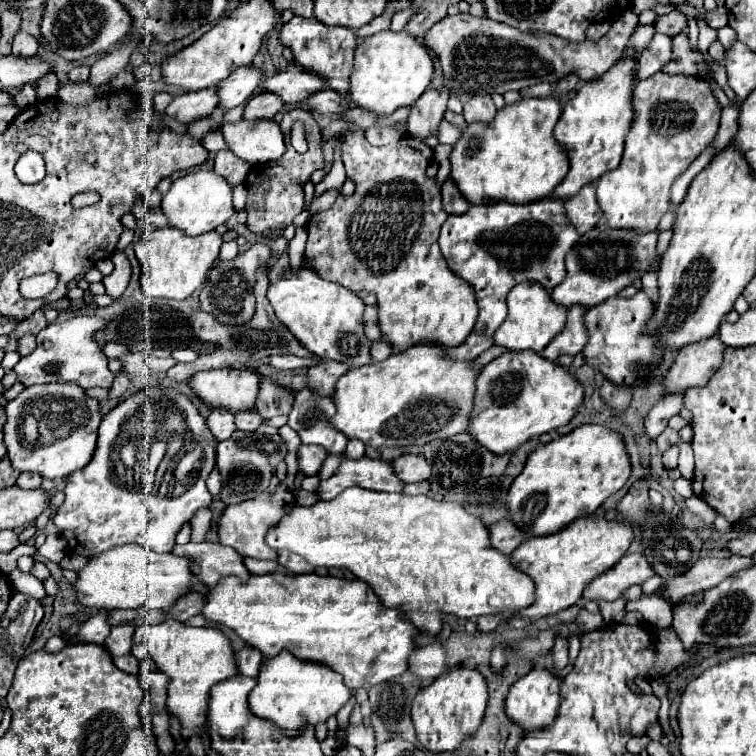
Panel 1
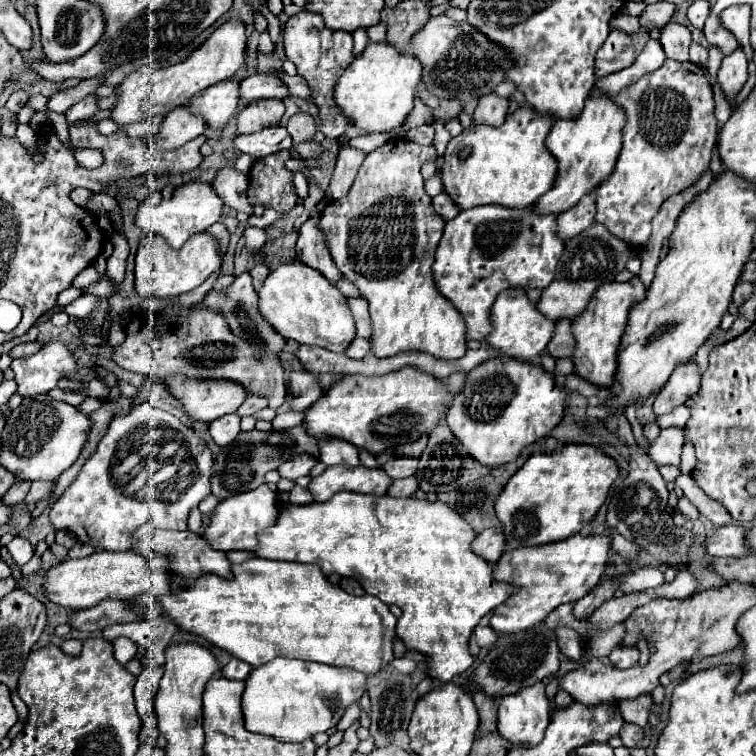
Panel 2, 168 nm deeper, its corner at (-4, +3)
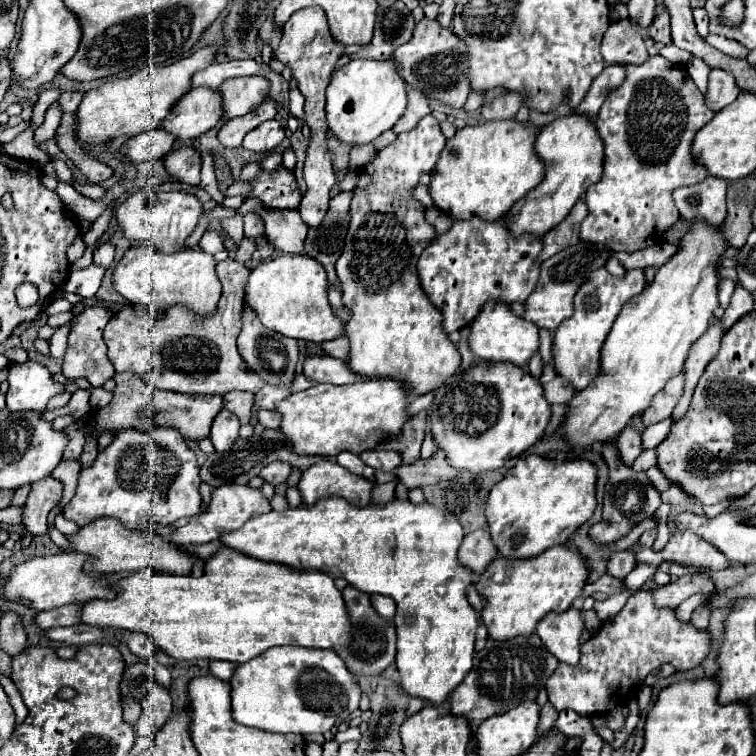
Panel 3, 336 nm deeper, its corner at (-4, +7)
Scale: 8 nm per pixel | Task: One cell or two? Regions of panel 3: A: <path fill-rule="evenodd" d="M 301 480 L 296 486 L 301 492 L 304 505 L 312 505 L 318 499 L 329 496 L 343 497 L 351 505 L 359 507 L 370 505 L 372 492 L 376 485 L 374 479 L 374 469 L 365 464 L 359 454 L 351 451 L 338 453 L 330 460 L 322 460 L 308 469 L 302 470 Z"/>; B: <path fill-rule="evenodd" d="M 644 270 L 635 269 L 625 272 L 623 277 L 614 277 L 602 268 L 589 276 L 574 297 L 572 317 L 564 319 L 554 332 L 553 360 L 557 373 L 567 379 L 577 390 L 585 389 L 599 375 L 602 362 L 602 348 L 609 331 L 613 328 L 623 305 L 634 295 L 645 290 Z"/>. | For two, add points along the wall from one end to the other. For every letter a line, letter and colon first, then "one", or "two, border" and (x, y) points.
A: two, border (331, 458), (352, 472), (361, 474), (373, 481)
B: one

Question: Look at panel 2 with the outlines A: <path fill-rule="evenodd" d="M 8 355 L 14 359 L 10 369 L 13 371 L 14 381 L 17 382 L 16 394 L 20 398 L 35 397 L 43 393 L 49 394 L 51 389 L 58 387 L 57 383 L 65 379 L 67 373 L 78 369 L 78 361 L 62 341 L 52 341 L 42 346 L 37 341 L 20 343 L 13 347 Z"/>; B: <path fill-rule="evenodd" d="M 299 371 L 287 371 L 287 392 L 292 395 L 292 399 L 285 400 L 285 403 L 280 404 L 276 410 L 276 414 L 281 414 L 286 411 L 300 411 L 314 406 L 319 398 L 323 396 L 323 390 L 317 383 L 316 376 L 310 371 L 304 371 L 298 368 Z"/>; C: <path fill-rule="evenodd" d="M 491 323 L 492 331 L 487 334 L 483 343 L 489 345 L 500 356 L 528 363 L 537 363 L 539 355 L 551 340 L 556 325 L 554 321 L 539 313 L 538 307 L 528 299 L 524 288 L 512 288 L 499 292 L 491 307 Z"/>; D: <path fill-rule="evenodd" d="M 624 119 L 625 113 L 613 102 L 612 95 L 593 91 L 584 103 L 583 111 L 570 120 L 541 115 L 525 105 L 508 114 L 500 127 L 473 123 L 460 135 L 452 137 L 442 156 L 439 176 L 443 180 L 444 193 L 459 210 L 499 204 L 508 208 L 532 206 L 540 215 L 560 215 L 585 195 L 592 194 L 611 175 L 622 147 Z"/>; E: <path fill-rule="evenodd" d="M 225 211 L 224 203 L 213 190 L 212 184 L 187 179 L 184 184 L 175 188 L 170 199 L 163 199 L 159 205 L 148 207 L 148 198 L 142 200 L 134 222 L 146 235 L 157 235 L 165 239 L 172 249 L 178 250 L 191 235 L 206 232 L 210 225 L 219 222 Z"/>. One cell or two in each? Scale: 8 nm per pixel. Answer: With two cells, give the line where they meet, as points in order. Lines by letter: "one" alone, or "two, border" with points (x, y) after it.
A: two, border (42, 346), (33, 354), (20, 356), (14, 360)
B: one
C: one
D: two, border (555, 119), (544, 139), (544, 146), (556, 162), (556, 175), (552, 185), (532, 206)
E: one

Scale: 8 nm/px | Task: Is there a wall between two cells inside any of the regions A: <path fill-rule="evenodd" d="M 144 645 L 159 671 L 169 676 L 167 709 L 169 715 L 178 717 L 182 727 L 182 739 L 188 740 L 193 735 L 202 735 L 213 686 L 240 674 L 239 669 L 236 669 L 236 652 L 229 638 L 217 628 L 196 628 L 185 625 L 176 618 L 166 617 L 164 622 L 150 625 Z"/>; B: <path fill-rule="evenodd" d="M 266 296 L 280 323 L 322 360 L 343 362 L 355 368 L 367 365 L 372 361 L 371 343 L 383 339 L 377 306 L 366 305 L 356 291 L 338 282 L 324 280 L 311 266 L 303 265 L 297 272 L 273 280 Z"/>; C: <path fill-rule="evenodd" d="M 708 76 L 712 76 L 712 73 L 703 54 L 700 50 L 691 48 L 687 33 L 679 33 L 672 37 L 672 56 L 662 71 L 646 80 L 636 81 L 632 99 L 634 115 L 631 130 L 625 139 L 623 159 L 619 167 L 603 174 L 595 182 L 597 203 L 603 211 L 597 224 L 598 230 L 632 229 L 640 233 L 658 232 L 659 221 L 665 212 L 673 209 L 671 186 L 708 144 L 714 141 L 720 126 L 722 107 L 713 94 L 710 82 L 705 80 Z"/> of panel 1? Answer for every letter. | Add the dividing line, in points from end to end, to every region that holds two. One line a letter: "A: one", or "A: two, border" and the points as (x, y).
A: one
B: two, border (366, 305), (363, 311), (362, 324), (364, 335), (371, 342)
C: two, border (662, 71), (670, 74), (682, 73), (704, 79)

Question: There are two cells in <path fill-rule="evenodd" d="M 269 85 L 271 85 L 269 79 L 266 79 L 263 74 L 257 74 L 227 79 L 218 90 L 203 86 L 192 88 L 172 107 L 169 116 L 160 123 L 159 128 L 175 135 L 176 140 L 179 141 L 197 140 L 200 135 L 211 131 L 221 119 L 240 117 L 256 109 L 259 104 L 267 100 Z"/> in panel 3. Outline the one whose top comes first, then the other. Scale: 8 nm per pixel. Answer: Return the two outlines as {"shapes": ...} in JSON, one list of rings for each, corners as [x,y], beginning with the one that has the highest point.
{"shapes":[[[[263,74],[227,79],[218,91],[223,99],[224,119],[246,115],[267,100],[269,79]]],[[[195,87],[172,107],[159,128],[175,135],[176,140],[197,140],[224,119],[223,99],[216,89]]]]}

